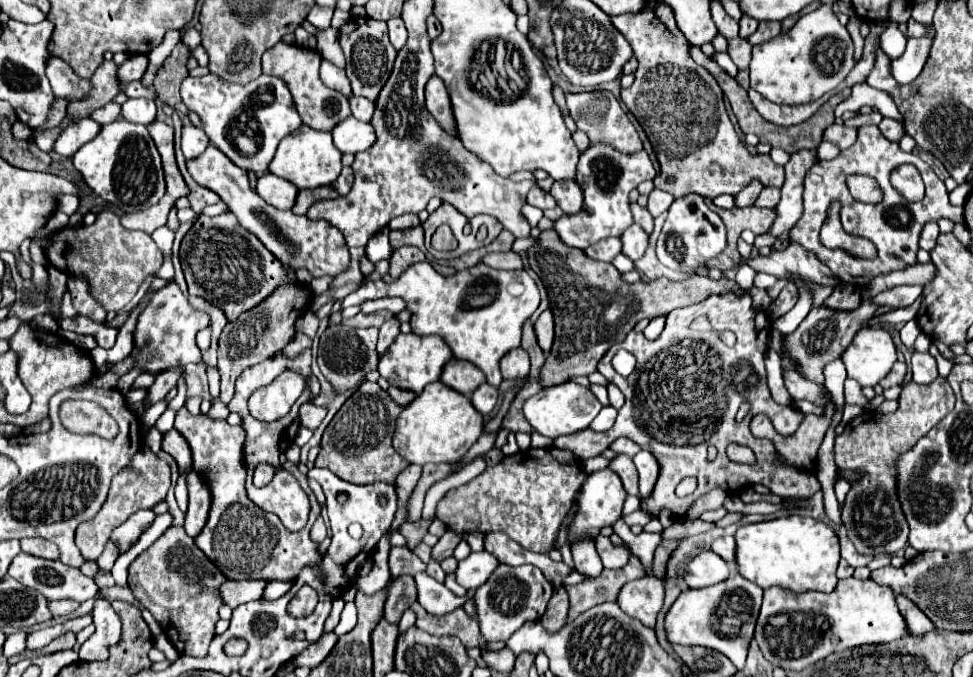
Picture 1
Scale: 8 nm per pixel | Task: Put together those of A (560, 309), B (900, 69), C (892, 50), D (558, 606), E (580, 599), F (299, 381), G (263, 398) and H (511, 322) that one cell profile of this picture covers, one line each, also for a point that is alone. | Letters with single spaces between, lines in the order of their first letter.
A
B
C
D
E
F G
H

